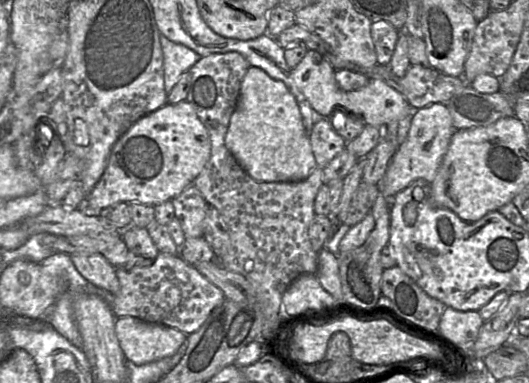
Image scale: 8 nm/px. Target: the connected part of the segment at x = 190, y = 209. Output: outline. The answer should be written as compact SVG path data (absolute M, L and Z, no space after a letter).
M190 185L171 201L185 237L201 237L209 205L200 191Z

